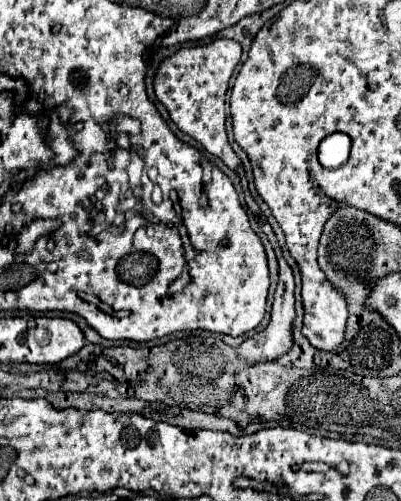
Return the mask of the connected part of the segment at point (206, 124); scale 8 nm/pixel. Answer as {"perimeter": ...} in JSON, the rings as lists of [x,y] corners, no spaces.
{"perimeter":[[[215,39],[207,45],[183,47],[163,59],[155,73],[155,95],[167,107],[173,123],[199,141],[211,155],[219,157],[229,169],[241,165],[241,159],[229,145],[225,131],[225,93],[235,65],[241,59],[241,45],[233,39]]]}

